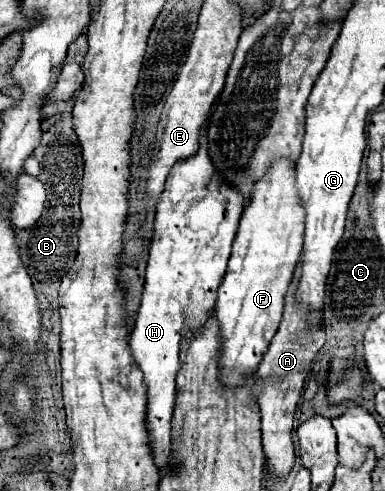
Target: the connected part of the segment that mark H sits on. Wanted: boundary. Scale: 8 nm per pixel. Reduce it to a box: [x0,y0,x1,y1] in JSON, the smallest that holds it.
[130,131,244,473]

